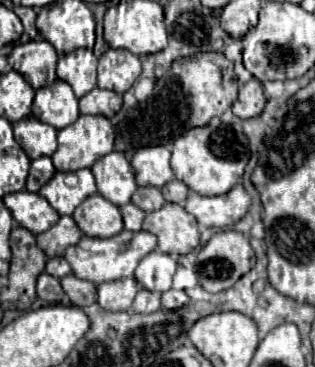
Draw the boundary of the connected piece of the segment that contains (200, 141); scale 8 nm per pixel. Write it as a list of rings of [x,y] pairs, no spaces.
[[[214,119],[206,127],[190,129],[174,141],[170,165],[176,179],[184,181],[190,191],[198,195],[224,195],[238,183],[248,159],[250,147],[242,129],[238,127],[236,131],[232,125]]]

